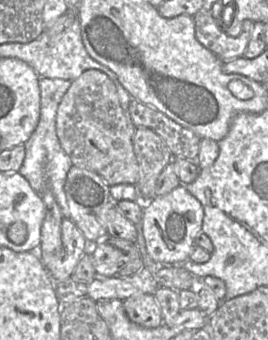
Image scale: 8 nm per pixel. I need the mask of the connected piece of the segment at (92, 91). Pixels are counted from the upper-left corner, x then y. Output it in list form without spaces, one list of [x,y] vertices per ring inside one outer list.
[[[86,70],[63,96],[56,116],[56,133],[73,165],[95,172],[109,185],[137,185],[140,166],[113,81],[103,72]]]

